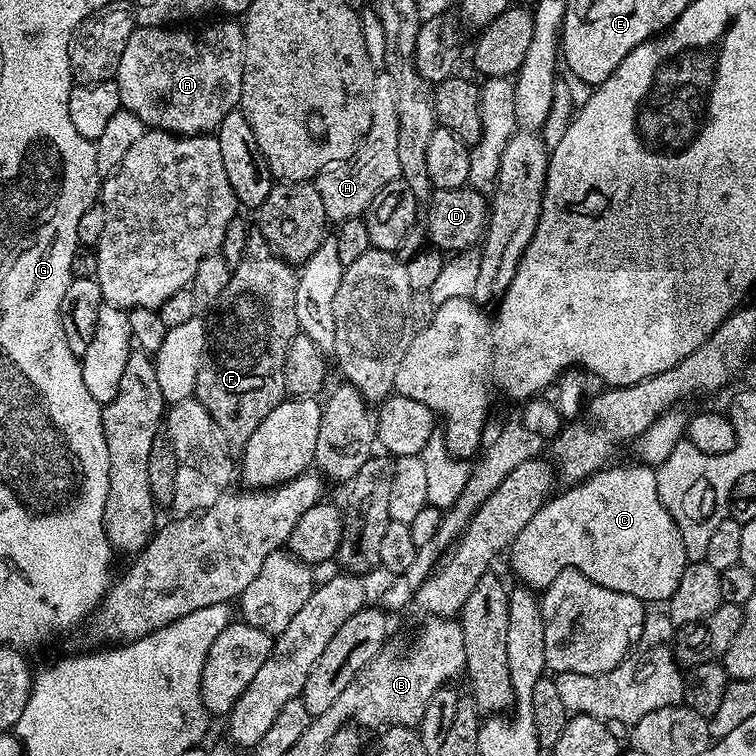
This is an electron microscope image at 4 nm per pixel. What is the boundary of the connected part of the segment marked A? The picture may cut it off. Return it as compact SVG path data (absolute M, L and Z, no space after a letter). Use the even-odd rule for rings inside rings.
M220 18L217 24L208 24L205 28L188 28L192 26L165 26L162 28L142 28L137 26L130 34L126 42L126 50L122 50L122 58L118 58L118 70L114 81L118 86L120 95L120 107L123 111L133 112L142 123L145 129L158 132L172 132L176 136L203 136L215 133L219 128L222 118L226 114L237 111L240 107L240 95L242 94L242 74L244 73L244 29L235 19Z

